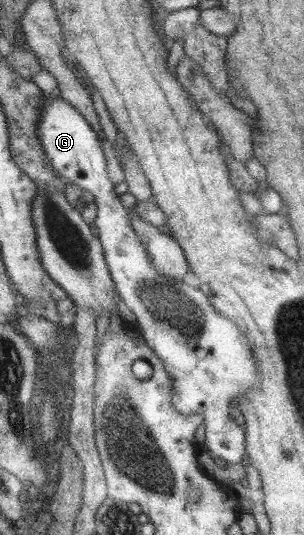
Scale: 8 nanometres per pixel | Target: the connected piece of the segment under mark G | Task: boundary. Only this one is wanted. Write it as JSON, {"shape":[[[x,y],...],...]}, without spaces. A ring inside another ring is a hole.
{"shape":[[[42,94],[42,111],[38,115],[36,125],[36,138],[40,142],[44,154],[48,157],[53,169],[68,182],[76,184],[82,191],[90,193],[95,198],[97,215],[93,220],[98,230],[97,239],[101,244],[105,266],[110,273],[117,294],[136,316],[134,322],[138,326],[140,336],[146,346],[152,349],[163,362],[163,370],[170,379],[171,405],[180,414],[201,414],[205,428],[204,446],[209,454],[222,458],[229,464],[245,463],[245,430],[230,418],[231,400],[237,400],[255,386],[256,365],[251,353],[251,347],[246,342],[246,336],[229,319],[223,317],[213,309],[199,288],[186,285],[180,279],[171,279],[160,274],[153,266],[146,252],[145,246],[140,242],[138,235],[129,223],[129,214],[120,204],[119,196],[114,193],[114,186],[107,175],[106,161],[100,148],[96,132],[90,127],[74,107],[68,105],[60,94],[49,97]]]}

